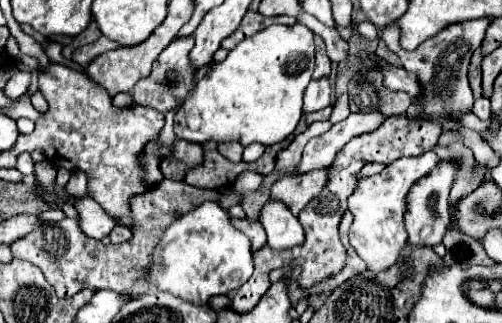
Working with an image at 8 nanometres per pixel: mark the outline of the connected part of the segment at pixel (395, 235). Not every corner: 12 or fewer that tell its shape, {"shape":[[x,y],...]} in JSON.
{"shape":[[429,150],[359,180],[349,244],[369,270],[407,240],[405,194],[439,160]]}

